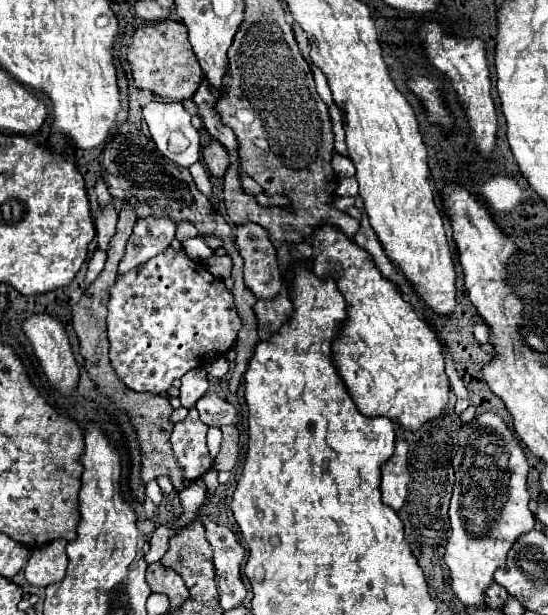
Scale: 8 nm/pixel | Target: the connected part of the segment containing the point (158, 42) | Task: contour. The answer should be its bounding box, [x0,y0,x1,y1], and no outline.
[128,18,204,100]

